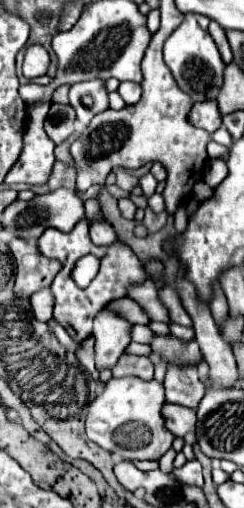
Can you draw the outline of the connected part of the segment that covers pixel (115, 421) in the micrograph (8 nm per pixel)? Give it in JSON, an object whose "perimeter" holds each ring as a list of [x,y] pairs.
{"perimeter":[[[137,377],[111,379],[105,383],[105,389],[99,397],[95,397],[89,405],[89,413],[85,419],[87,437],[99,447],[117,453],[129,461],[143,459],[159,459],[163,453],[171,449],[173,435],[167,431],[161,405],[165,403],[163,385],[157,381],[141,381]]]}

